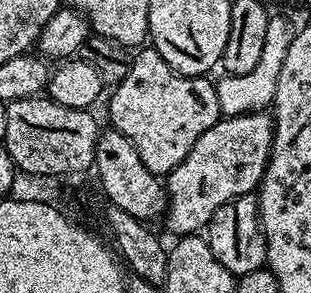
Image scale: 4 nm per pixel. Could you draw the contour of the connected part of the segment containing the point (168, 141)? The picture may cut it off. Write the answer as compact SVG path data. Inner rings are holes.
M141 49L132 56L127 77L123 77L123 81L112 88L113 96L109 99L112 130L123 133L123 137L127 137L131 145L135 145L135 153L143 157L143 165L147 165L153 175L168 176L169 172L189 156L195 141L199 141L199 137L203 137L203 133L207 133L207 129L211 129L211 125L222 118L216 86L212 82L208 83L209 81L205 77L180 75L178 71L171 69L171 65L167 65L167 61L163 61L163 57L159 57L157 51Z

